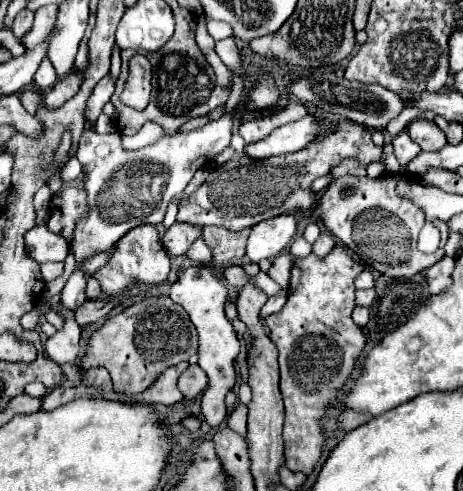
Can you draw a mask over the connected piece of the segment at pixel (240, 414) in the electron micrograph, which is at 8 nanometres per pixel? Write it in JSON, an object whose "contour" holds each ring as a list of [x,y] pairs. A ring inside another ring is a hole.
{"contour":[[[236,404],[236,408],[230,412],[228,428],[236,430],[242,438],[246,436],[246,406],[244,404]]]}

